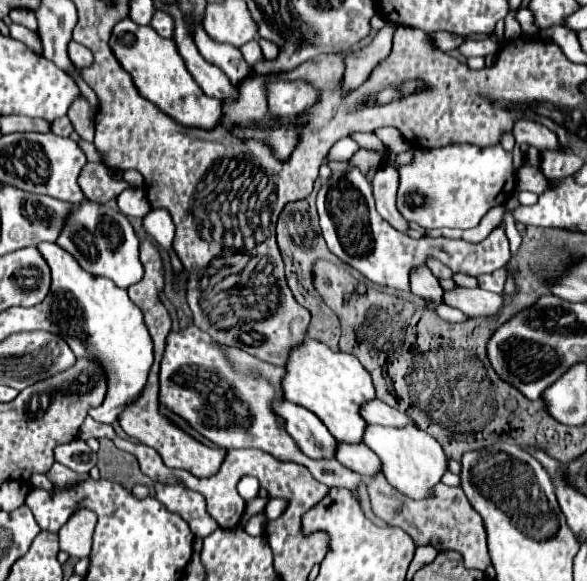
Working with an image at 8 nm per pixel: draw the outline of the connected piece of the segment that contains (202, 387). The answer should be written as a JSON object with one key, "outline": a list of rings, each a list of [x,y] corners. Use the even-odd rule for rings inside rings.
{"outline":[[[188,327],[178,333],[170,331],[166,339],[166,351],[160,365],[160,403],[170,411],[184,417],[200,435],[224,449],[254,447],[276,455],[282,461],[296,461],[306,465],[314,479],[328,487],[344,487],[348,491],[358,491],[362,477],[338,463],[336,459],[312,461],[294,443],[294,439],[278,427],[272,411],[274,391],[266,379],[240,375],[232,371],[232,365],[224,359],[218,345],[200,331],[198,327]]]}

